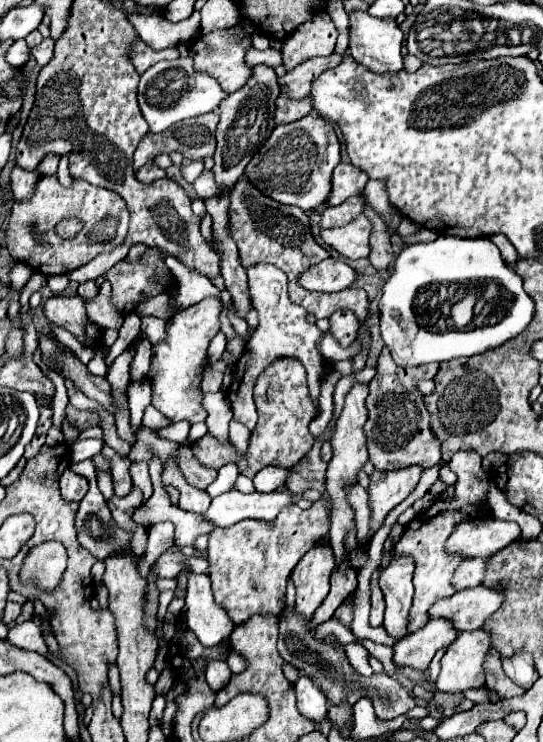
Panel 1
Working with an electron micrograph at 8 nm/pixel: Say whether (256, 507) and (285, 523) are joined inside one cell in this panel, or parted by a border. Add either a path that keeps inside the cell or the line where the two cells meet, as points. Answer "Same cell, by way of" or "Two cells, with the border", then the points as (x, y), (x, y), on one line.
Two cells, with the border (234, 524), (240, 523), (240, 520), (247, 519), (258, 519), (266, 522), (274, 521), (282, 511), (282, 508), (289, 507), (289, 505), (295, 502)

